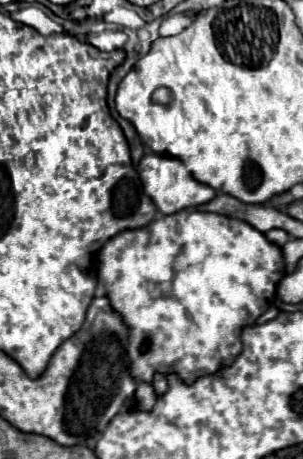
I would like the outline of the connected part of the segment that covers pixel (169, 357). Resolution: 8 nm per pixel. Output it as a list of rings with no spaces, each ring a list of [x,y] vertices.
[[[178,211],[174,215],[166,215],[160,221],[154,221],[142,229],[134,229],[134,231],[124,231],[120,235],[116,235],[114,239],[110,239],[104,249],[98,255],[98,265],[96,265],[96,273],[98,279],[106,285],[106,297],[110,299],[112,307],[124,317],[126,325],[130,327],[130,339],[128,339],[128,357],[130,357],[130,371],[138,381],[152,381],[152,375],[156,371],[162,373],[178,373],[182,377],[184,383],[192,383],[196,377],[206,375],[206,373],[214,373],[224,365],[230,365],[238,353],[242,351],[242,343],[240,343],[240,331],[248,325],[254,325],[254,321],[258,319],[258,315],[262,315],[272,299],[274,299],[274,291],[278,281],[286,275],[286,265],[284,265],[284,257],[282,257],[282,249],[274,243],[270,243],[264,233],[260,233],[258,229],[250,227],[248,223],[242,223],[240,219],[232,219],[226,215],[218,215],[218,213],[204,213],[204,211]]]

